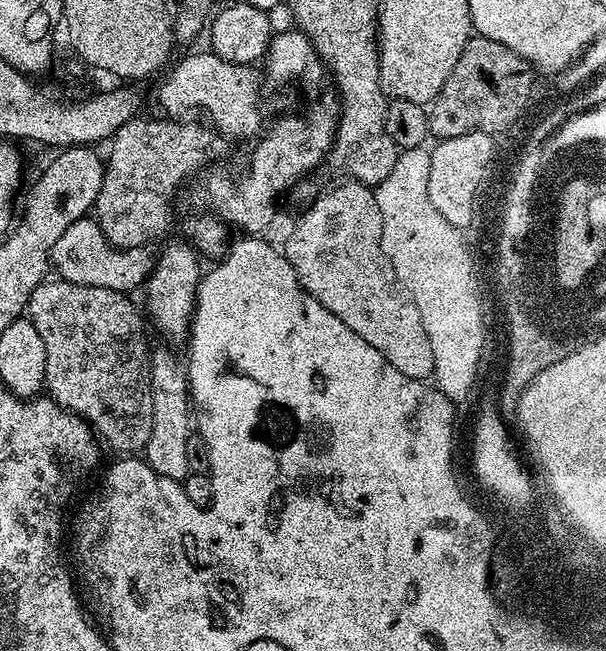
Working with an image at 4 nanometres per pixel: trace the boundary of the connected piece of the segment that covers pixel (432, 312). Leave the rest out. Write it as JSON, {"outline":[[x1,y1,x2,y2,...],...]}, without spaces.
{"outline":[[427,147,406,148,397,155,394,162,394,170,390,170,390,174,386,174,386,178,382,178,382,182,375,185,376,201,378,202,378,214,382,214,382,250,386,254,386,258,390,262,390,266,394,266,394,274,400,280,400,284,408,293,409,298,414,302,414,306,418,310,418,314,422,314,422,326,426,326,426,338,430,338,430,350,434,350,434,377,435,387,443,392,444,397,453,402,464,400,472,392,472,387,476,384,476,371,482,366,481,358,476,355,476,351,480,349,480,329,478,328,478,314,474,310,474,293,472,293,471,281,468,278,466,270,466,253,464,244,458,242,458,234,450,232,450,228,442,224,441,219,436,217,434,210,434,202,430,202,430,158,431,151]]}

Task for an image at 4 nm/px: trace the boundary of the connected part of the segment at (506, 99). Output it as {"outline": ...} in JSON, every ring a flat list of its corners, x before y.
{"outline":[[473,38,469,40,466,47,462,50,462,54,458,58,458,62,454,66,452,73,446,78,446,82,442,86,442,90,433,98,430,107,428,108,428,131,437,141,449,140,450,138,458,138,458,134,470,134,471,132,487,132,492,134,495,128,504,127,504,124,509,124,514,118,519,118,520,105,524,104,524,99,532,99,528,95,528,73,533,71,533,67,530,64,524,67,524,64,518,59,518,54,514,50,510,50,506,46,502,46,498,42,493,40,485,40,483,38]]}

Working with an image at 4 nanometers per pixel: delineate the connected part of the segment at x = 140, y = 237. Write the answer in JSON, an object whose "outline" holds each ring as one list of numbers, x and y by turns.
{"outline":[[144,114,137,115,135,120,126,122,126,126,116,131,110,141,112,149,108,156,106,152,102,190,98,190,94,219,102,234,106,234,116,248,139,248,152,242,155,236,162,235,172,220,172,199,184,176,194,175,199,168,207,169,207,164,224,152,225,137,211,127,196,124,200,122,181,122,176,118,160,119,164,120,147,120]]}

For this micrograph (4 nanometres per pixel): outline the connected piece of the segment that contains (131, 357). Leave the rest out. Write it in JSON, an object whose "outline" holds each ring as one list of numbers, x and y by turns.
{"outline":[[48,278,32,291,26,309,34,330,38,330,38,335,42,337,42,342,46,346,44,382,47,395,55,400,60,407,72,413,72,415,81,416,83,420,87,420,88,425,92,427,92,431,96,433,97,437,105,445,108,443,114,451,120,452,116,454,143,453,146,442,150,438,150,430,152,429,152,387,150,386,150,370,152,366,150,363,150,343,148,344,148,336,144,333,145,317,142,315,142,312,142,317,140,317,139,310,128,300,131,299,123,292,102,290,98,286,78,286,77,284,71,284,59,278]]}

